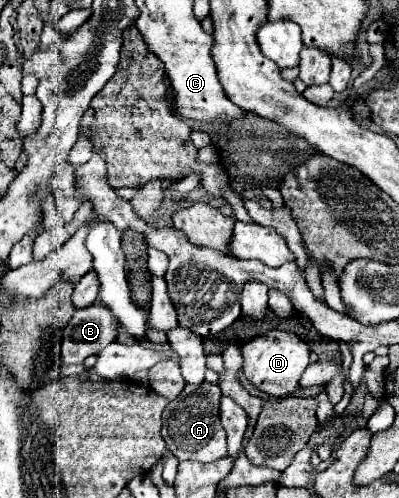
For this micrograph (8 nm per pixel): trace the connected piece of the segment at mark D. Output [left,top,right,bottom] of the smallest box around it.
[242,330,310,396]

